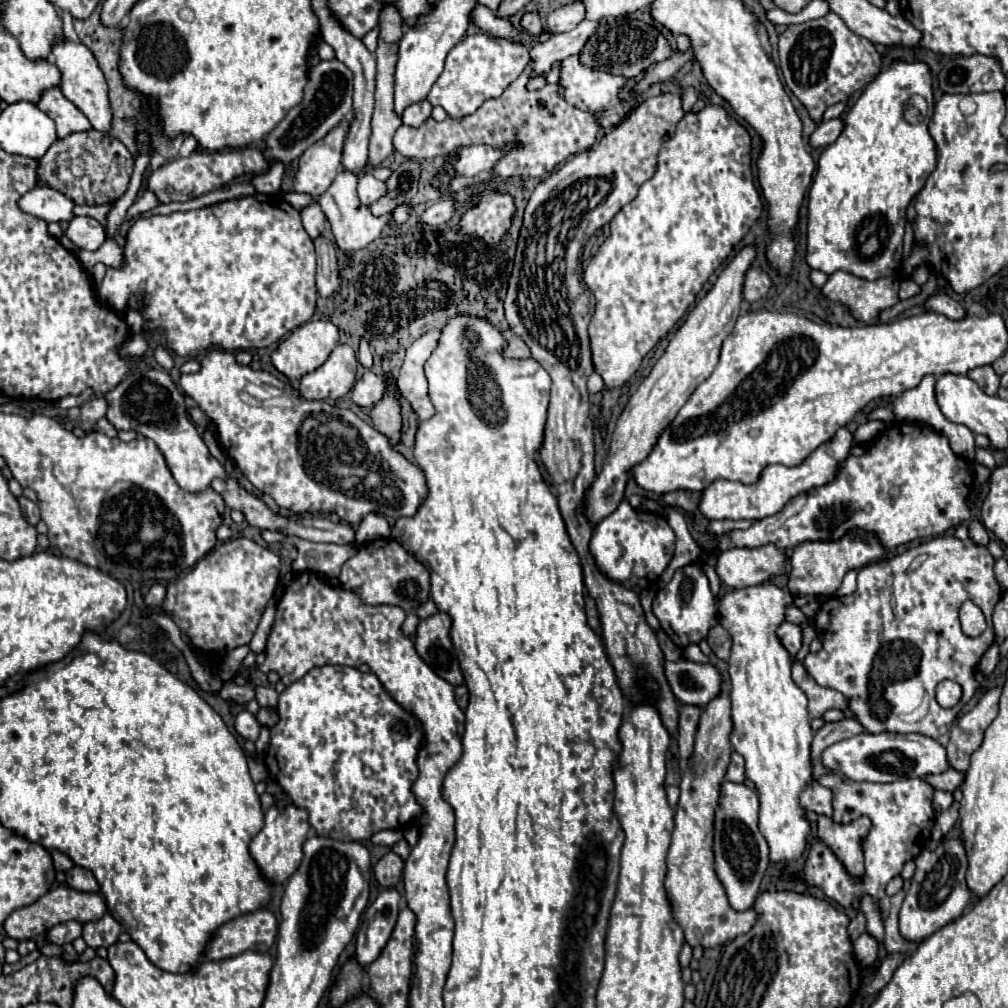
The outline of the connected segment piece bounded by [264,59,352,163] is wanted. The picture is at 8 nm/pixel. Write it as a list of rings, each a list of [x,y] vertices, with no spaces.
[[[338,59],[320,61],[308,71],[308,83],[304,87],[304,101],[290,109],[278,127],[266,137],[266,159],[274,161],[292,161],[298,159],[312,143],[320,141],[330,129],[334,129],[352,107],[352,71]]]

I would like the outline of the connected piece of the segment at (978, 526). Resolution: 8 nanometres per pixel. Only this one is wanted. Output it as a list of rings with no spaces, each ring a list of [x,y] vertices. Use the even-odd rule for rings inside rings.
[[[972,521],[972,523],[968,525],[968,537],[970,537],[976,545],[988,545],[988,541],[990,541],[990,535],[988,535],[988,531],[984,529],[984,525],[982,525],[980,521]]]

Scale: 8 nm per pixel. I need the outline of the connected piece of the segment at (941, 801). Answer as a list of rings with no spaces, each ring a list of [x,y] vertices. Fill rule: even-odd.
[[[935,790],[932,800],[932,806],[936,815],[945,811],[954,802],[953,794],[947,791]]]

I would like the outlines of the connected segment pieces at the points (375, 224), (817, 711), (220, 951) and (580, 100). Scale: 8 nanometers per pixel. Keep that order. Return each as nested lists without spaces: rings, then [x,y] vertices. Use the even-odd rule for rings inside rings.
[[[340,169],[334,183],[330,185],[330,189],[318,199],[318,205],[322,207],[324,215],[328,217],[330,225],[332,225],[332,233],[334,233],[334,239],[336,239],[336,245],[344,251],[344,253],[352,253],[360,247],[366,247],[368,243],[372,243],[382,227],[386,225],[388,219],[378,219],[374,215],[370,215],[368,207],[364,207],[358,199],[358,193],[356,193],[356,181],[358,181],[358,175],[350,173],[350,171],[344,171]]]
[[[792,659],[792,679],[808,697],[808,713],[810,719],[822,717],[828,709],[848,709],[848,701],[840,691],[830,687],[820,687],[804,669],[802,661]]]
[[[260,909],[236,917],[216,931],[216,939],[206,949],[208,959],[226,959],[242,951],[266,953],[278,935],[278,921],[270,909]]]
[[[570,55],[560,63],[560,95],[574,107],[588,111],[594,115],[594,119],[598,121],[600,127],[604,129],[612,129],[618,123],[622,123],[626,119],[626,115],[636,107],[638,103],[638,93],[632,91],[632,95],[628,99],[620,97],[620,89],[632,89],[634,85],[638,85],[644,77],[646,77],[648,69],[644,69],[642,73],[638,73],[636,77],[628,79],[622,75],[612,75],[612,73],[600,73],[596,69],[590,69],[588,65],[580,63],[580,55]]]

